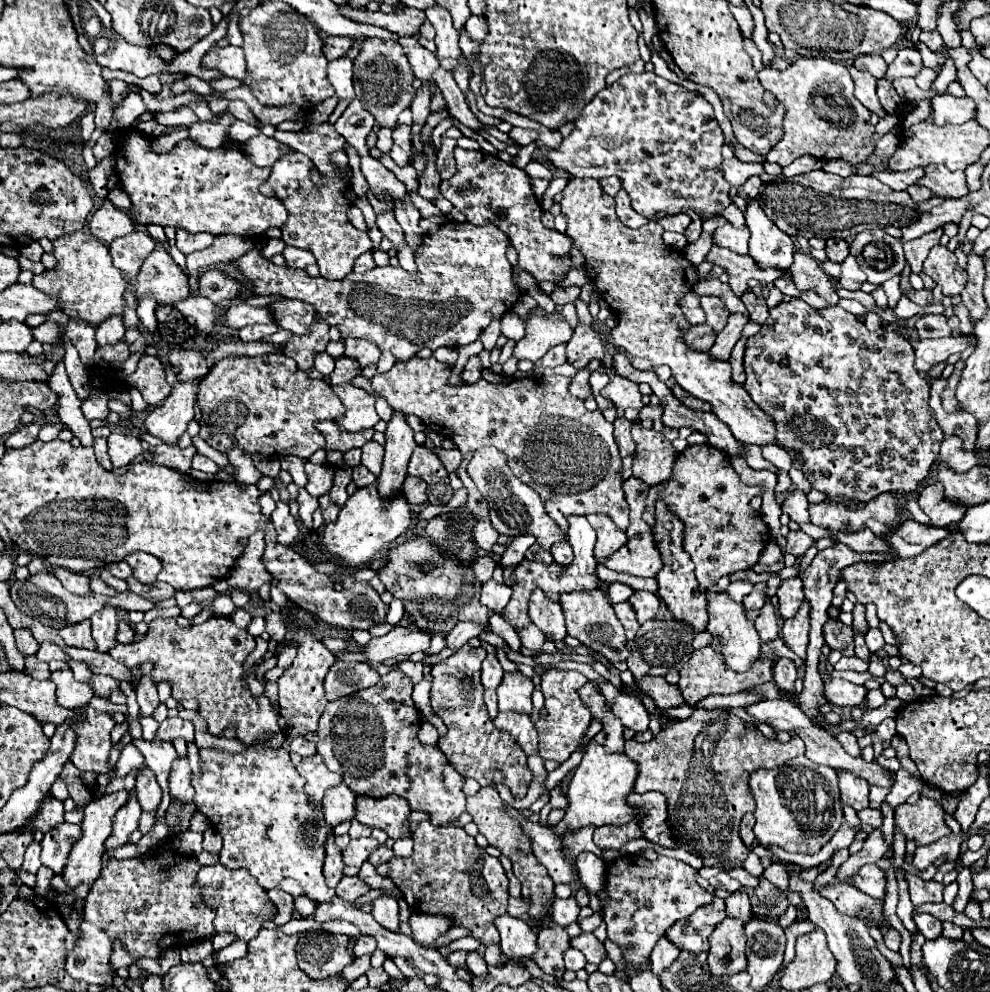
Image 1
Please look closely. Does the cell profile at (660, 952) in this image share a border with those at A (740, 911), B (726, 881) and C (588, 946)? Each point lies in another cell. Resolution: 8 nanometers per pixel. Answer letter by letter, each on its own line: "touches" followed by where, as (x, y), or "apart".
A: apart
B: apart
C: apart

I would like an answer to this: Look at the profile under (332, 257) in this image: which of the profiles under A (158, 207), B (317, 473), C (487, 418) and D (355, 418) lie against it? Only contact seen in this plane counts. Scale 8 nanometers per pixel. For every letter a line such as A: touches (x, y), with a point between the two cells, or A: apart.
A: touches (276, 197)
B: apart
C: apart
D: apart

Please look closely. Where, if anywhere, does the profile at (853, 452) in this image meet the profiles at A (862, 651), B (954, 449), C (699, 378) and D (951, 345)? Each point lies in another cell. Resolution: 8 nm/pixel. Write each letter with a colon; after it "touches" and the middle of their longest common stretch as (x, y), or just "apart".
A: apart
B: touches (937, 455)
C: touches (762, 411)
D: touches (914, 356)

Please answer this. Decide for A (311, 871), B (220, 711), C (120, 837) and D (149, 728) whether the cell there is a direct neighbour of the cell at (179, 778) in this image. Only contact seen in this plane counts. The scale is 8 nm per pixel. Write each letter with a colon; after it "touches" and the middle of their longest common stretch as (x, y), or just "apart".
A: touches (192, 787)
B: apart
C: apart
D: apart

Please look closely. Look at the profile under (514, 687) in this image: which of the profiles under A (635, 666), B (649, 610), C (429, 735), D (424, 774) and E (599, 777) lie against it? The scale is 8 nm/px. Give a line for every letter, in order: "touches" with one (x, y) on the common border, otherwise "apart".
A: apart
B: apart
C: apart
D: apart
E: apart

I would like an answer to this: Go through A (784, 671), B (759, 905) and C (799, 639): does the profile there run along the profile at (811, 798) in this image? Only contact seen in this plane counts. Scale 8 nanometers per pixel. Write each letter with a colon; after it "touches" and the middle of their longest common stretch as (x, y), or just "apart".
A: apart
B: apart
C: apart

